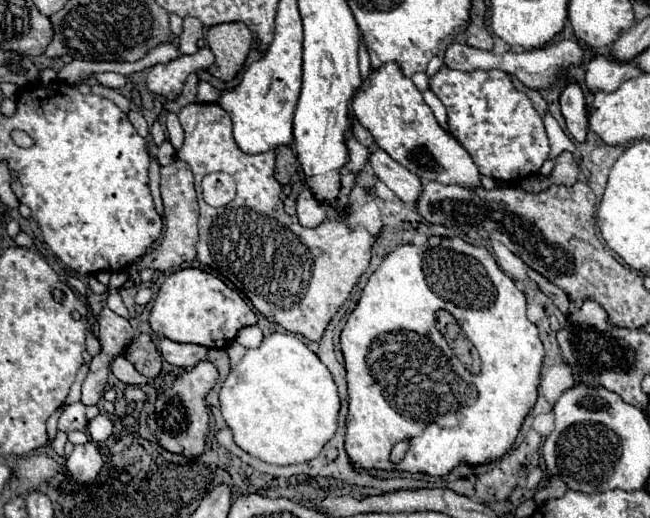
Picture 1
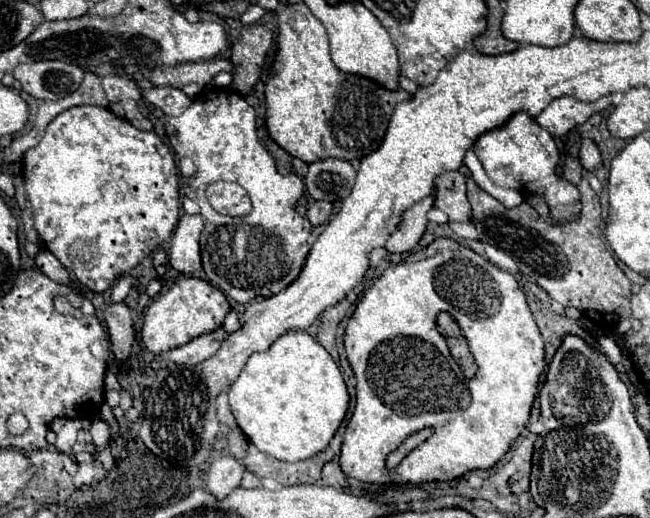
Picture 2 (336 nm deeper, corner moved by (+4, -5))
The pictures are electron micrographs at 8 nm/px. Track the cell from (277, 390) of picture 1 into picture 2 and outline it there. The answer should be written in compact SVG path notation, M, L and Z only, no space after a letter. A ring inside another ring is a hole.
M290 330L278 336L264 352L252 354L240 376L228 388L230 410L248 440L266 456L282 462L308 460L322 452L340 427L348 410L348 392L332 356L306 332Z

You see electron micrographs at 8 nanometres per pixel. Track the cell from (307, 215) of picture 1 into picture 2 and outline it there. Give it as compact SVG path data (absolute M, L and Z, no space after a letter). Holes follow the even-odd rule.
M314 200L314 202L308 206L306 218L310 220L312 226L320 226L320 224L324 224L324 222L328 220L330 212L332 212L330 202L326 202L326 200Z

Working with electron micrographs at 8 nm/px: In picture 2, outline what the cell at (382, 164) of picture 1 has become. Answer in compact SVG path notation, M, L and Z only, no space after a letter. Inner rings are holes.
M458 170L442 172L434 178L434 208L442 208L450 220L464 222L470 216L470 204L466 202L466 178Z

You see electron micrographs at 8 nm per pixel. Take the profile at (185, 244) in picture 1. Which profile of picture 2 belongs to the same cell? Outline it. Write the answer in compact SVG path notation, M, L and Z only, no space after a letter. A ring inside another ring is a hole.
M182 214L178 218L178 224L172 234L170 250L168 250L168 262L174 270L182 274L196 274L200 272L200 248L198 238L202 232L202 216L200 214Z

